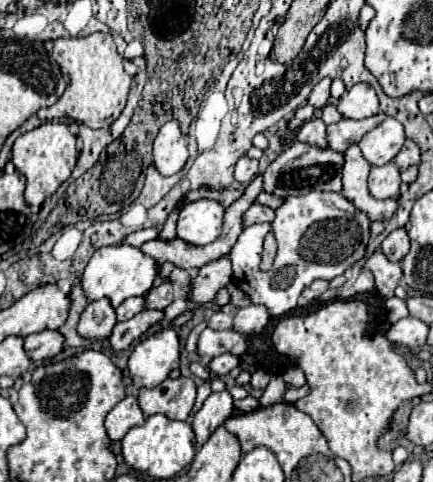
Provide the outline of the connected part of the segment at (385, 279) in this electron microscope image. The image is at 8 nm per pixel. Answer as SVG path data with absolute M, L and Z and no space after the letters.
M375 250L375 252L367 258L365 268L369 268L369 270L373 272L373 276L375 276L375 286L377 286L377 290L379 290L385 298L395 296L395 288L397 288L401 276L403 276L399 262L389 262L381 250Z

